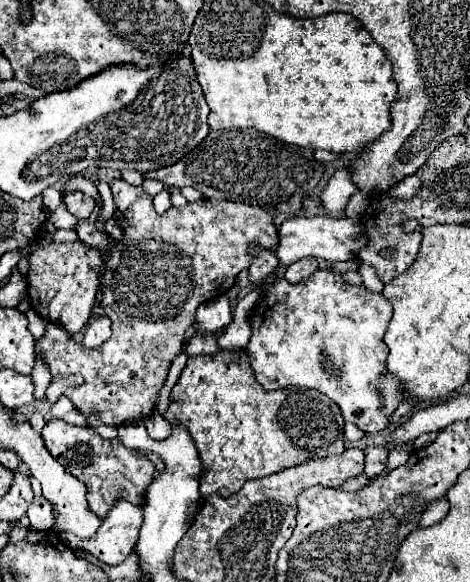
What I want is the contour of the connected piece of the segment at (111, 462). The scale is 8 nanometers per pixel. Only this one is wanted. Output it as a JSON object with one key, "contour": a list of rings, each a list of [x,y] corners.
{"contour":[[[48,420],[42,430],[48,452],[88,488],[88,504],[96,516],[104,518],[116,498],[124,496],[134,504],[144,502],[144,492],[154,478],[154,464],[138,450],[126,448],[118,438],[104,440],[90,428],[78,428],[64,420]]]}

